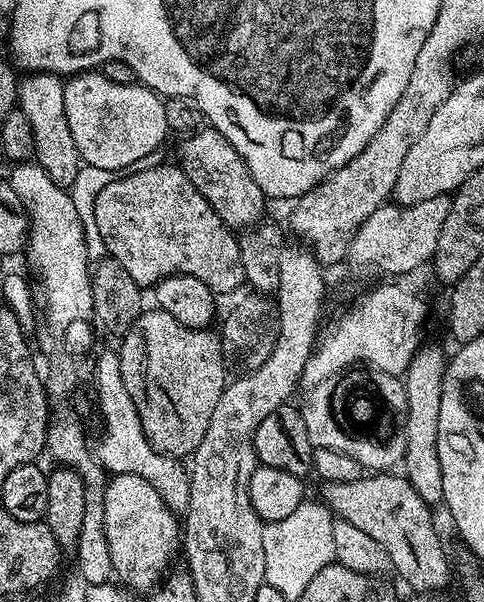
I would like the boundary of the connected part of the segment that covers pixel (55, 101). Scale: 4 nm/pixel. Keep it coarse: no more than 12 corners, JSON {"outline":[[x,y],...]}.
{"outline":[[24,75],[17,106],[33,126],[34,163],[71,189],[81,167],[64,81]]}

